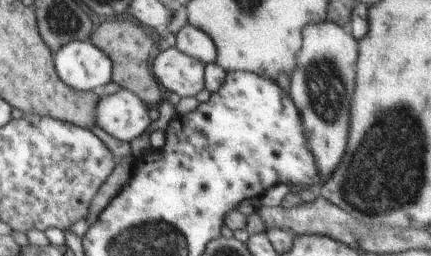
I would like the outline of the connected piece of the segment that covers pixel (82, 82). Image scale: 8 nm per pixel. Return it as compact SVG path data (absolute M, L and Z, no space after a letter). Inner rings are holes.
M90 39L66 43L53 59L62 82L78 91L94 91L113 80L113 62Z

